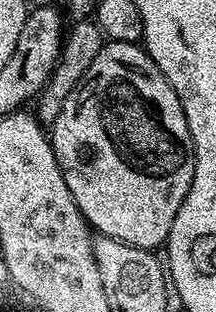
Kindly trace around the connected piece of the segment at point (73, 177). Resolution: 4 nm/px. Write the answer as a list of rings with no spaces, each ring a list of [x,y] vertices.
[[[107,41],[100,48],[100,56],[92,60],[88,72],[72,88],[68,100],[64,100],[64,108],[60,108],[60,116],[56,116],[52,127],[52,141],[54,144],[54,155],[62,169],[64,180],[68,184],[68,192],[72,192],[72,200],[76,200],[78,210],[86,217],[87,223],[103,238],[115,238],[124,243],[125,246],[135,246],[141,250],[151,252],[158,249],[169,239],[172,220],[176,220],[176,212],[180,212],[180,204],[188,196],[188,188],[194,179],[194,142],[190,139],[188,132],[188,120],[184,116],[184,108],[166,77],[156,68],[156,64],[150,59],[141,45],[132,42]]]

